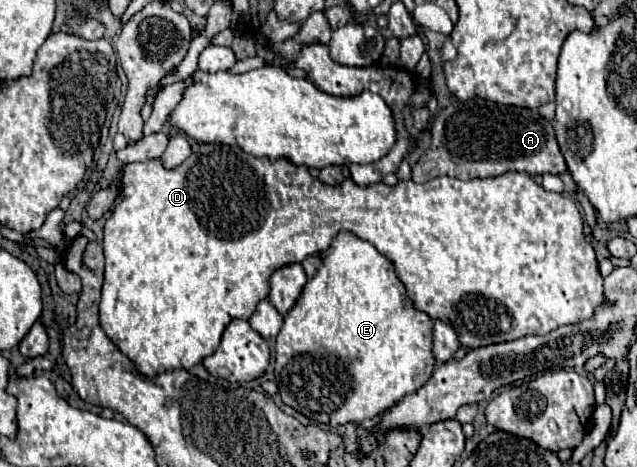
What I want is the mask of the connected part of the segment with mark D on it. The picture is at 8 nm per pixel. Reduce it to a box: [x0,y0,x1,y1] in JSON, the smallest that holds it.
[99,144,605,376]

